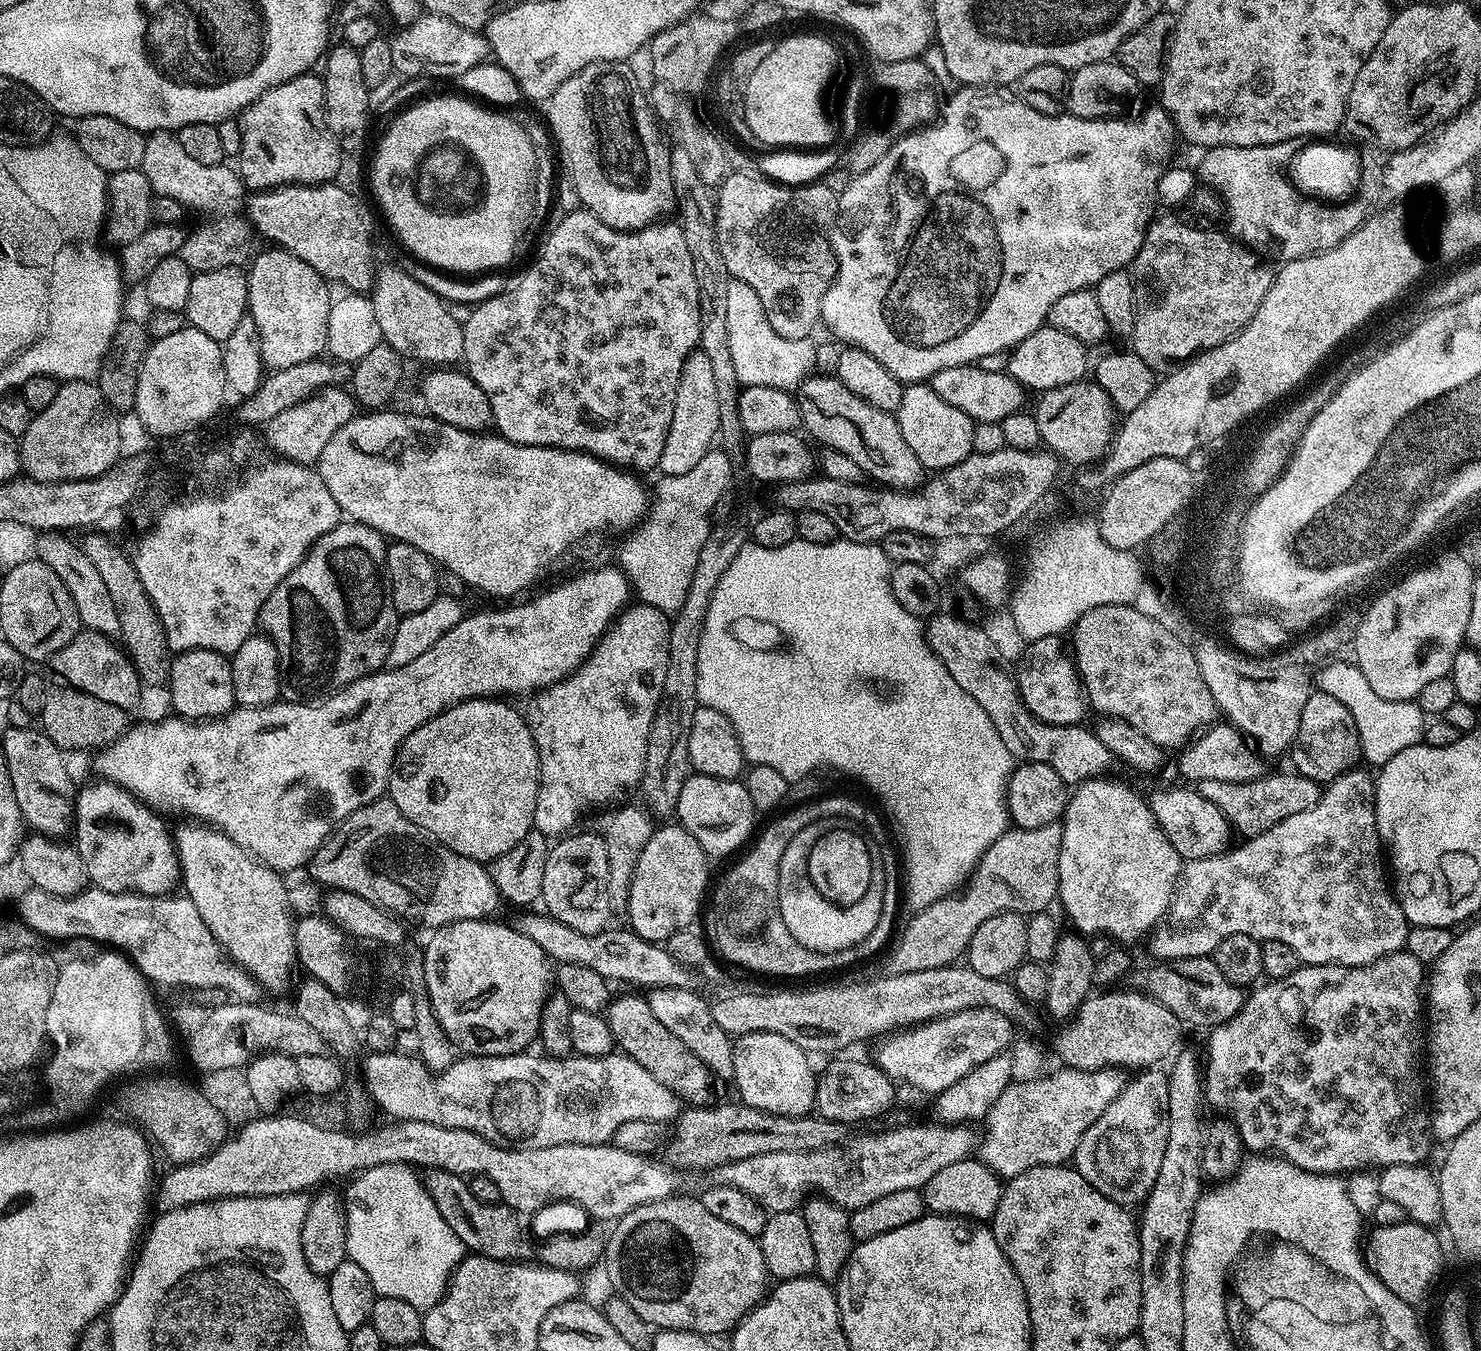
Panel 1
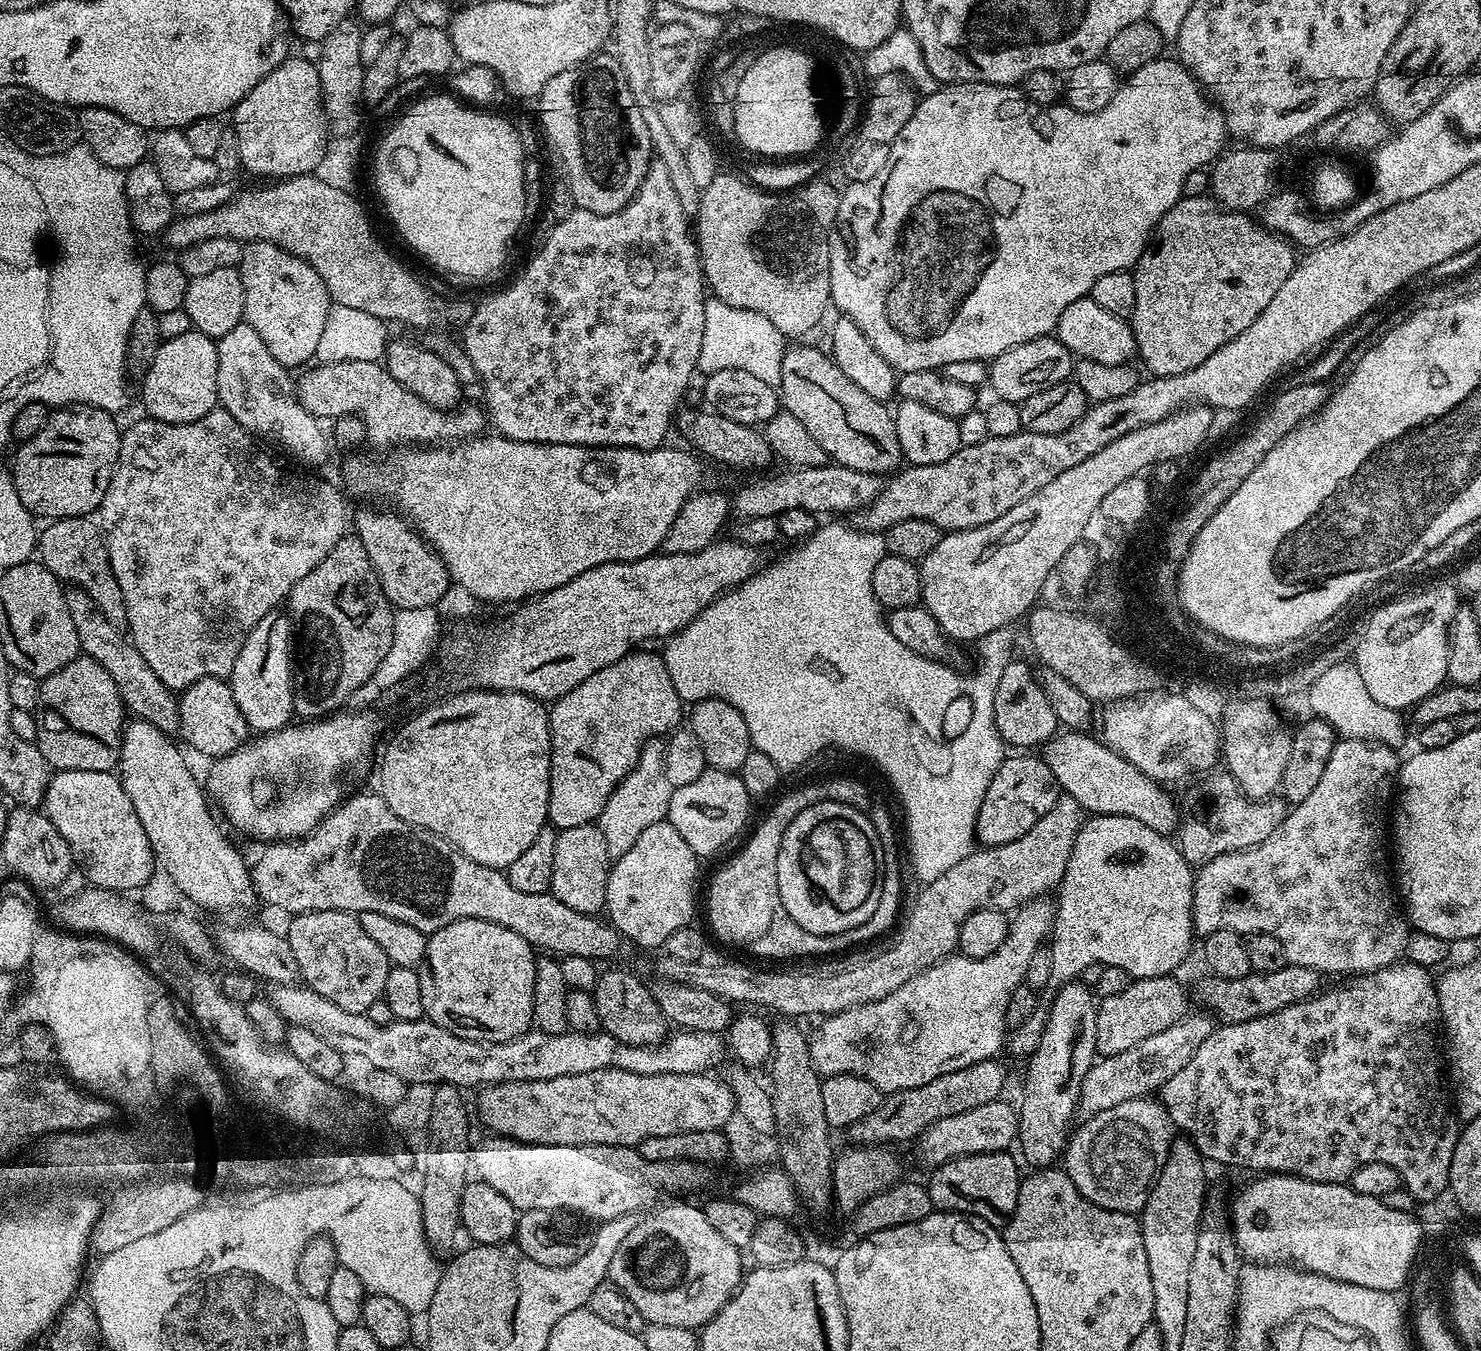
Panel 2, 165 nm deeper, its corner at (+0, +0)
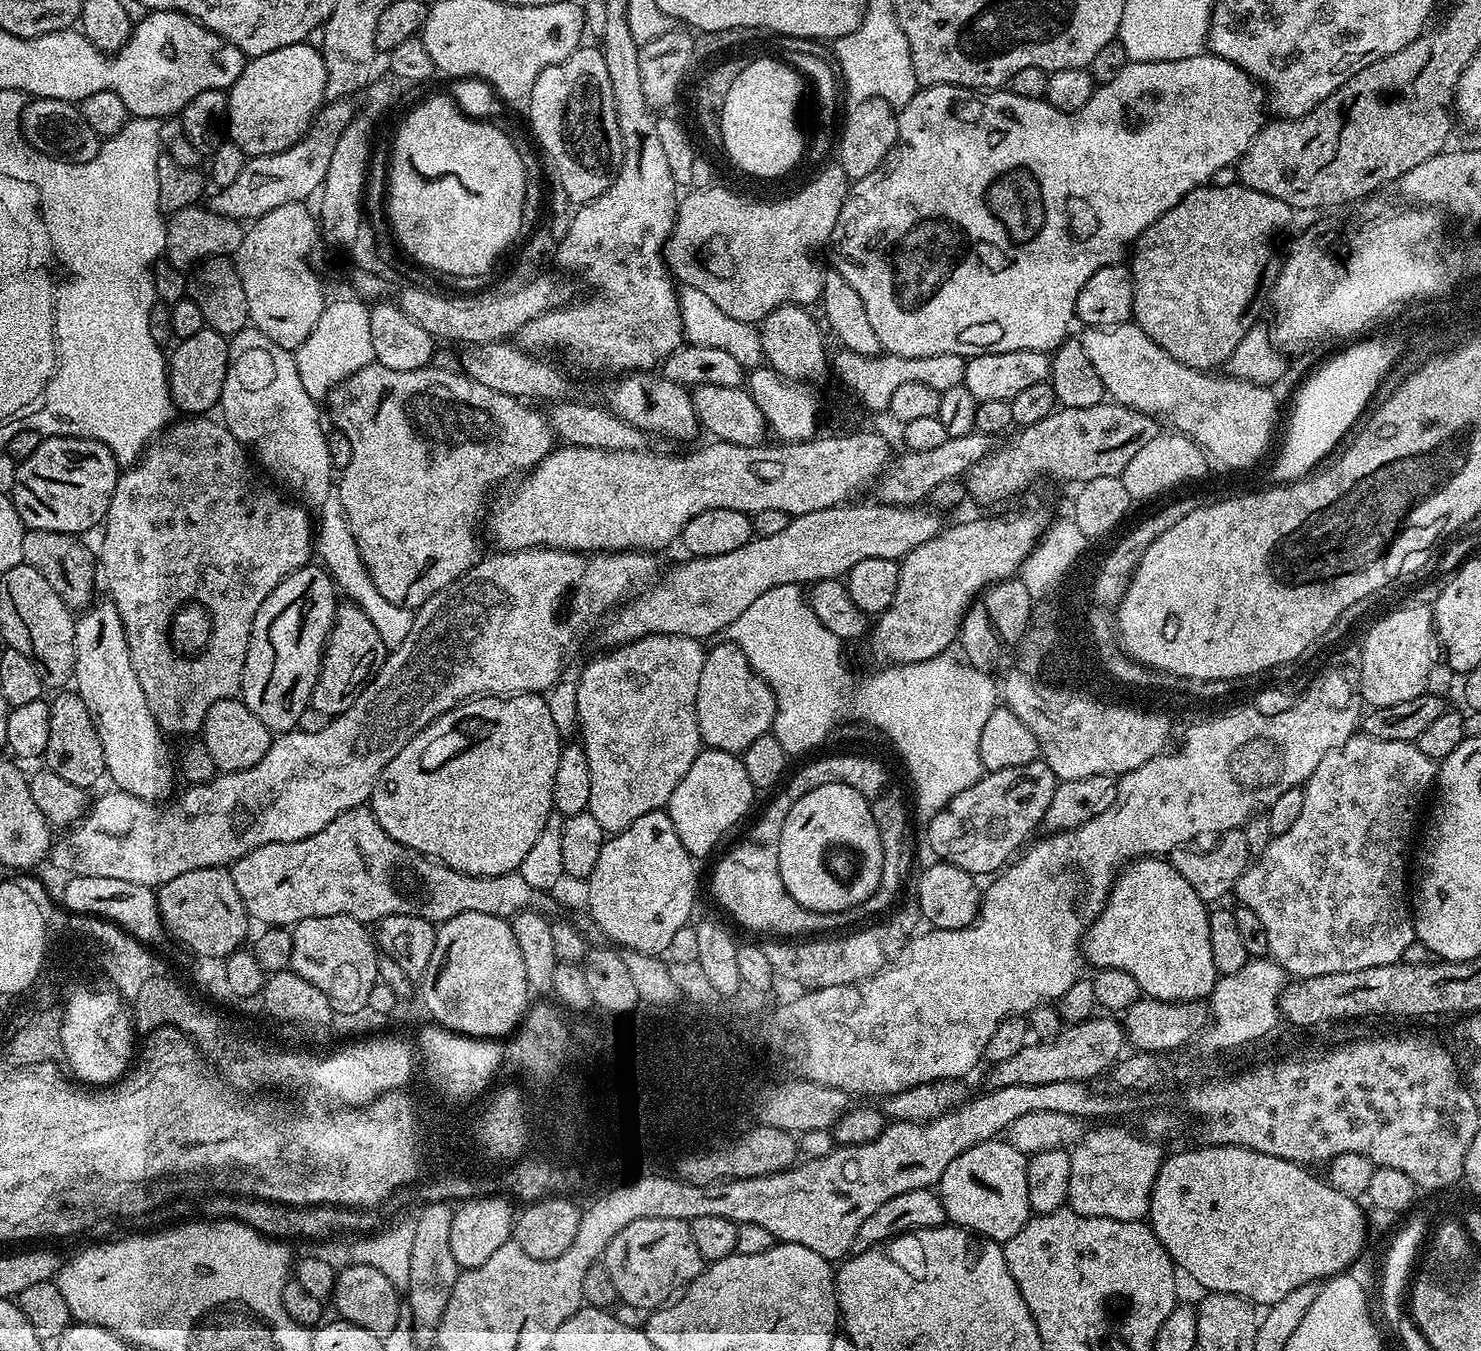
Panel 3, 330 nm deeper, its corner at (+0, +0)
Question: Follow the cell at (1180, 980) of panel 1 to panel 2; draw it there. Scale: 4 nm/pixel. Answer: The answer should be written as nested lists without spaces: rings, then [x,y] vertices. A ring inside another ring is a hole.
[[[1297,964],[1286,965],[1282,970],[1273,972],[1254,972],[1246,978],[1222,978],[1221,976],[1205,975],[1205,980],[1196,988],[1196,996],[1201,1000],[1207,1011],[1220,1024],[1237,1024],[1250,1022],[1254,1018],[1262,1018],[1274,1014],[1291,1004],[1297,1004],[1315,996],[1321,987],[1321,973],[1306,966]]]

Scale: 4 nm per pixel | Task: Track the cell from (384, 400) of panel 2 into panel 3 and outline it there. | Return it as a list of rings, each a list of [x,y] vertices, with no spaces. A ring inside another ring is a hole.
[[[375,362],[366,365],[366,367],[358,370],[350,377],[346,377],[339,385],[337,385],[326,397],[326,403],[328,403],[328,412],[332,415],[335,431],[346,434],[346,438],[350,438],[350,466],[346,466],[342,469],[342,475],[344,476],[340,480],[340,489],[338,489],[338,495],[340,498],[340,504],[344,507],[344,516],[348,520],[350,530],[354,534],[354,542],[358,546],[358,550],[362,554],[362,562],[366,566],[366,570],[370,574],[370,578],[374,582],[374,586],[378,586],[378,594],[382,594],[382,598],[386,598],[386,602],[390,602],[394,606],[402,606],[409,610],[415,610],[424,605],[434,594],[441,592],[446,586],[450,586],[459,576],[466,574],[476,565],[476,561],[481,559],[482,551],[480,552],[480,540],[476,537],[476,527],[481,527],[482,516],[480,520],[480,511],[485,511],[486,505],[489,503],[490,495],[488,491],[491,490],[492,484],[496,484],[499,480],[511,481],[513,478],[519,477],[521,474],[527,474],[536,467],[537,464],[541,464],[543,460],[552,453],[554,447],[554,433],[551,426],[548,424],[548,417],[543,411],[535,412],[532,406],[529,406],[523,399],[507,396],[502,394],[498,390],[490,390],[490,386],[482,386],[482,382],[472,380],[463,371],[457,370],[457,372],[451,372],[448,368],[436,368],[437,366],[429,366],[427,368],[419,368],[418,370],[390,370],[390,366],[382,366]]]

